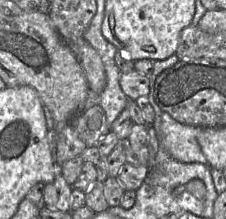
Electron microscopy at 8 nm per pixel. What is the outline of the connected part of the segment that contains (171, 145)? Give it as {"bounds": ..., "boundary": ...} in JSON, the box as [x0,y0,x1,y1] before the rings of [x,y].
{"bounds":[160,111,208,164],"boundary":[[[163,111],[160,144],[179,162],[207,164],[208,160],[197,141],[198,130],[199,127],[182,124]]]}

